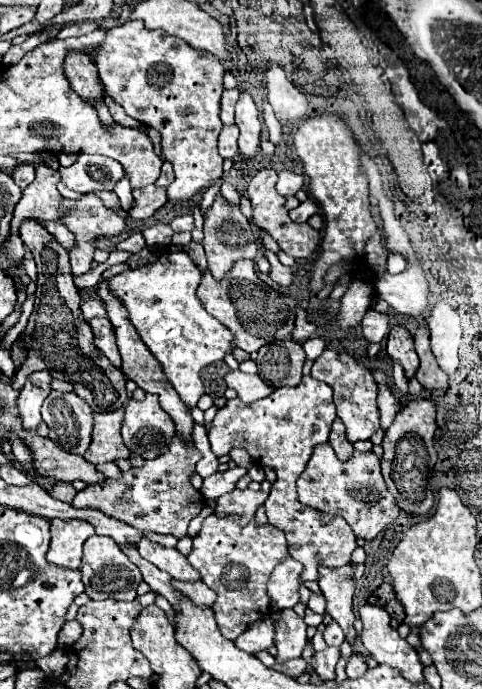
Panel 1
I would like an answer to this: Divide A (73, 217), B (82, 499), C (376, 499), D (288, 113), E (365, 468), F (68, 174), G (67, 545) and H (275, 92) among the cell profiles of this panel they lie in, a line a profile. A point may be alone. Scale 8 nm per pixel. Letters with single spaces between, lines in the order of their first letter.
A
B
C E
D H
F
G

